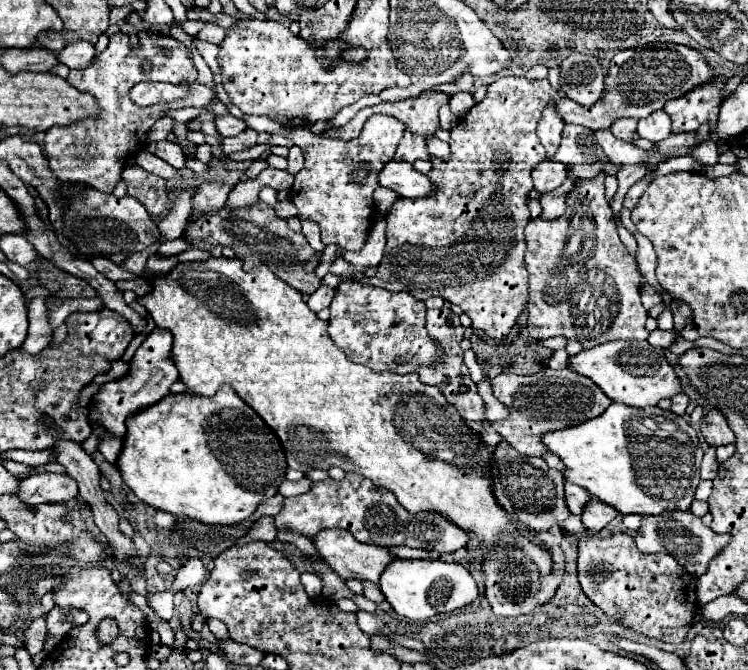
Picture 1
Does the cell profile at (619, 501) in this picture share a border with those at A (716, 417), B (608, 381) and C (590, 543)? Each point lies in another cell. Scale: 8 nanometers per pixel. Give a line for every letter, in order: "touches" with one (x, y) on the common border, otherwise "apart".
A: touches (700, 433)
B: touches (633, 406)
C: apart

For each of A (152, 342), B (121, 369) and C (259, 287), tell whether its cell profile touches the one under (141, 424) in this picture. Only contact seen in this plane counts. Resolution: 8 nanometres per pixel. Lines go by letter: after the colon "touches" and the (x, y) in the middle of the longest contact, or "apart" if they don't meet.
A: touches (138, 412)
B: apart
C: touches (254, 411)

